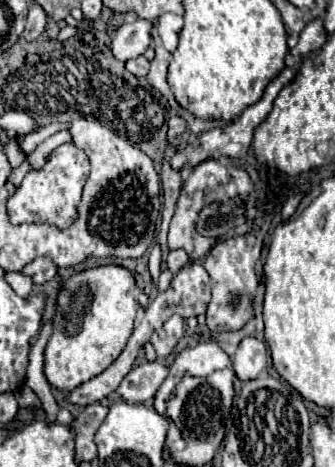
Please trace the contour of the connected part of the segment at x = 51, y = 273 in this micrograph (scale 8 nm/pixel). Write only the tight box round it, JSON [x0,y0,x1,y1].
[21,258,57,284]

